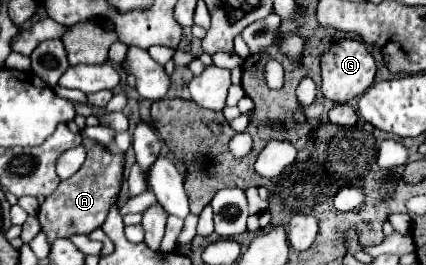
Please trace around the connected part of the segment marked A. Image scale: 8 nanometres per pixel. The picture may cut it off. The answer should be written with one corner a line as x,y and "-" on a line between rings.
84,137
84,145
88,149
88,157
86,157
84,165
70,179
62,181
58,185
58,189
50,197
46,197
46,201
40,205
38,221
42,225
42,231
48,237
50,245
60,237
72,237
78,233
92,233
94,229
102,227
102,223
108,215
108,209
120,191
122,157
112,155
106,149
100,149
88,137

